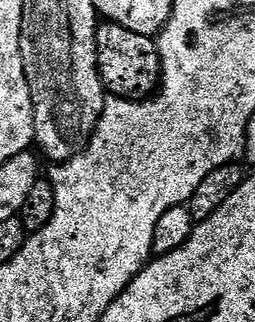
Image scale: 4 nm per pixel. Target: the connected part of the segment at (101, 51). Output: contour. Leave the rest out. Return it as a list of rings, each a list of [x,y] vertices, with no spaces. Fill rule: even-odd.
[[[104,21],[96,27],[96,54],[98,55],[98,71],[105,90],[111,96],[122,97],[125,101],[143,101],[155,94],[160,88],[160,52],[153,38],[138,35],[134,31],[126,31],[126,27],[115,25],[113,21]]]

